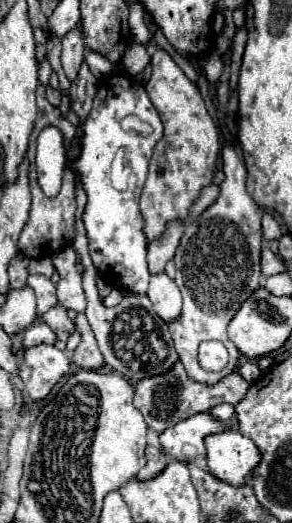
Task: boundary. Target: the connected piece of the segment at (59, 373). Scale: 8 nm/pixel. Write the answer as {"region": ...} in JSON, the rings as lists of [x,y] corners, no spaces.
{"region":[[[39,344],[23,348],[19,354],[19,378],[23,382],[23,394],[31,400],[45,398],[69,372],[69,358],[55,346]]]}

